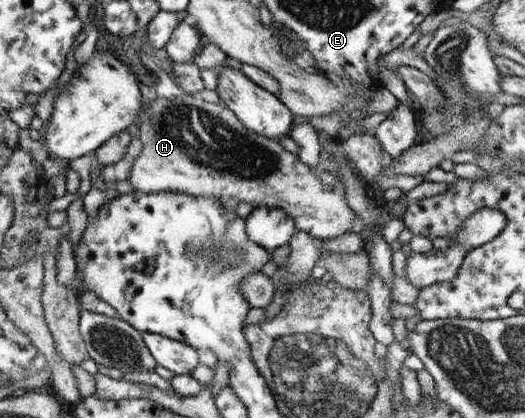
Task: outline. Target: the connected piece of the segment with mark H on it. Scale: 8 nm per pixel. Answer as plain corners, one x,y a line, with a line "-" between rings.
181,94
174,98
155,98
146,100
139,112
135,124
140,154
134,158
128,183
134,190
146,193
174,192
186,193
188,196
214,198
226,202
235,198
237,204
247,203
252,209
258,206
278,208
286,212
296,231
304,231
313,238
333,239
348,233
354,223
354,213
345,204
344,187
333,174
318,169
310,171
294,154
286,152
279,142
264,138
245,129
234,113
221,103
204,102
197,95

